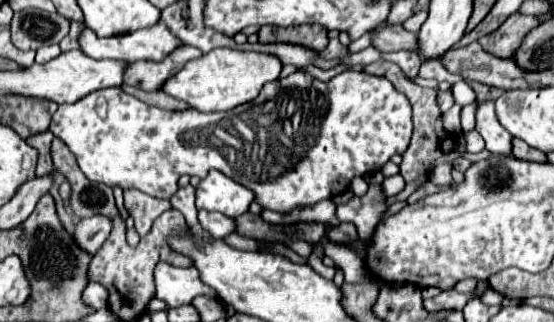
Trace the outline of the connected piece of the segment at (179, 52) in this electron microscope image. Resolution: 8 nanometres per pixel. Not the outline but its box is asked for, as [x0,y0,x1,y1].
[124,44,202,90]

